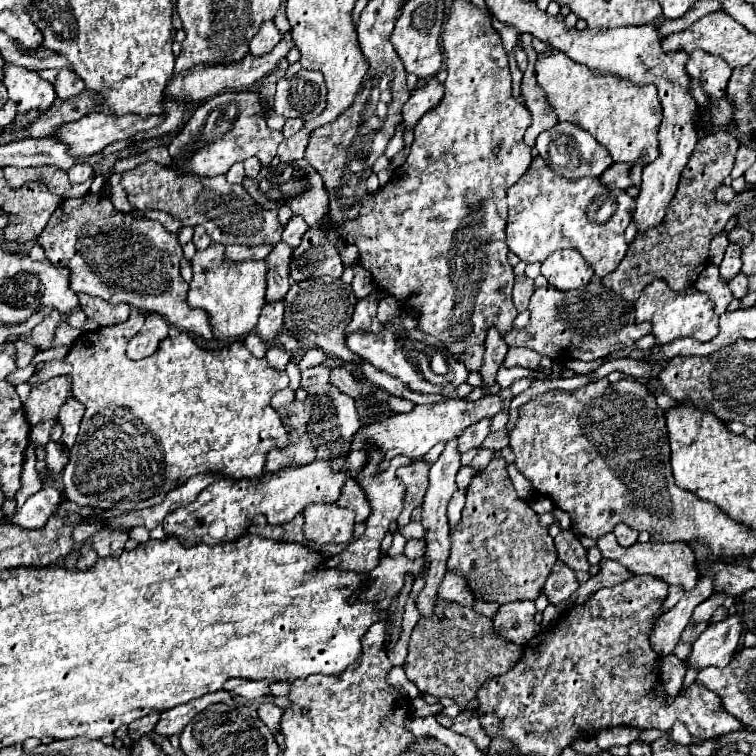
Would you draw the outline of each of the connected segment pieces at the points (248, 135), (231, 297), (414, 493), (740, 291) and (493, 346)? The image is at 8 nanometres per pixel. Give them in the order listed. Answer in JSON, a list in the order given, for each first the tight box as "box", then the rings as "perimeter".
[{"box":[168,92,282,176],"perimeter":[[[222,92],[200,104],[184,130],[172,138],[168,152],[174,158],[174,168],[198,176],[220,176],[236,162],[256,156],[262,166],[268,166],[282,142],[282,132],[270,130],[264,120],[264,108],[256,92]]]},{"box":[188,242,268,342],"perimeter":[[[212,242],[206,250],[196,252],[196,256],[192,258],[192,270],[194,278],[190,282],[188,306],[202,308],[208,314],[214,340],[224,342],[230,338],[240,340],[248,336],[266,304],[264,302],[266,270],[268,270],[266,264],[264,262],[228,264],[228,260],[224,260],[224,246]]]},{"box":[398,460,430,526],"perimeter":[[[414,460],[412,464],[402,466],[398,470],[398,478],[406,484],[404,510],[398,516],[398,526],[408,524],[412,510],[422,506],[422,498],[428,490],[428,470],[430,470],[430,462],[426,462],[426,460]]]},{"box":[728,272,748,298],"perimeter":[[[740,272],[734,276],[734,282],[728,282],[728,286],[732,288],[734,298],[742,298],[746,294],[746,286],[748,286],[748,278]]]},{"box":[480,328,508,394],"perimeter":[[[494,328],[488,332],[484,346],[486,346],[486,352],[484,352],[484,364],[482,364],[480,376],[482,376],[482,394],[488,394],[488,388],[496,382],[496,372],[506,356],[508,346],[506,342],[502,342],[498,332],[494,332]]]}]

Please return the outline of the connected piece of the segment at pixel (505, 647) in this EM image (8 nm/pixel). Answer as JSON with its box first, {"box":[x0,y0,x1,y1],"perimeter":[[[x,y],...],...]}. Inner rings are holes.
{"box":[404,600,522,706],"perimeter":[[[436,600],[434,614],[430,618],[420,618],[412,636],[410,636],[410,646],[408,646],[408,658],[404,662],[404,670],[410,682],[418,686],[420,692],[428,692],[434,696],[450,696],[456,698],[464,694],[464,706],[476,698],[478,688],[482,688],[484,682],[492,680],[494,676],[506,674],[522,656],[522,646],[504,640],[496,630],[492,618],[486,618],[478,614],[474,608],[460,606],[456,602],[448,600]]]}

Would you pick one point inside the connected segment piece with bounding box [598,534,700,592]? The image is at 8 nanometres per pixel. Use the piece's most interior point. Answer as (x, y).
(674, 563)

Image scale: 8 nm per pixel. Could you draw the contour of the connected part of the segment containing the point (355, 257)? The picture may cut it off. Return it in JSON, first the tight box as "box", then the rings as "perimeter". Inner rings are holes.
{"box":[339,244,359,266],"perimeter":[[[340,244],[339,254],[344,266],[350,266],[359,260],[359,251],[353,244]]]}

